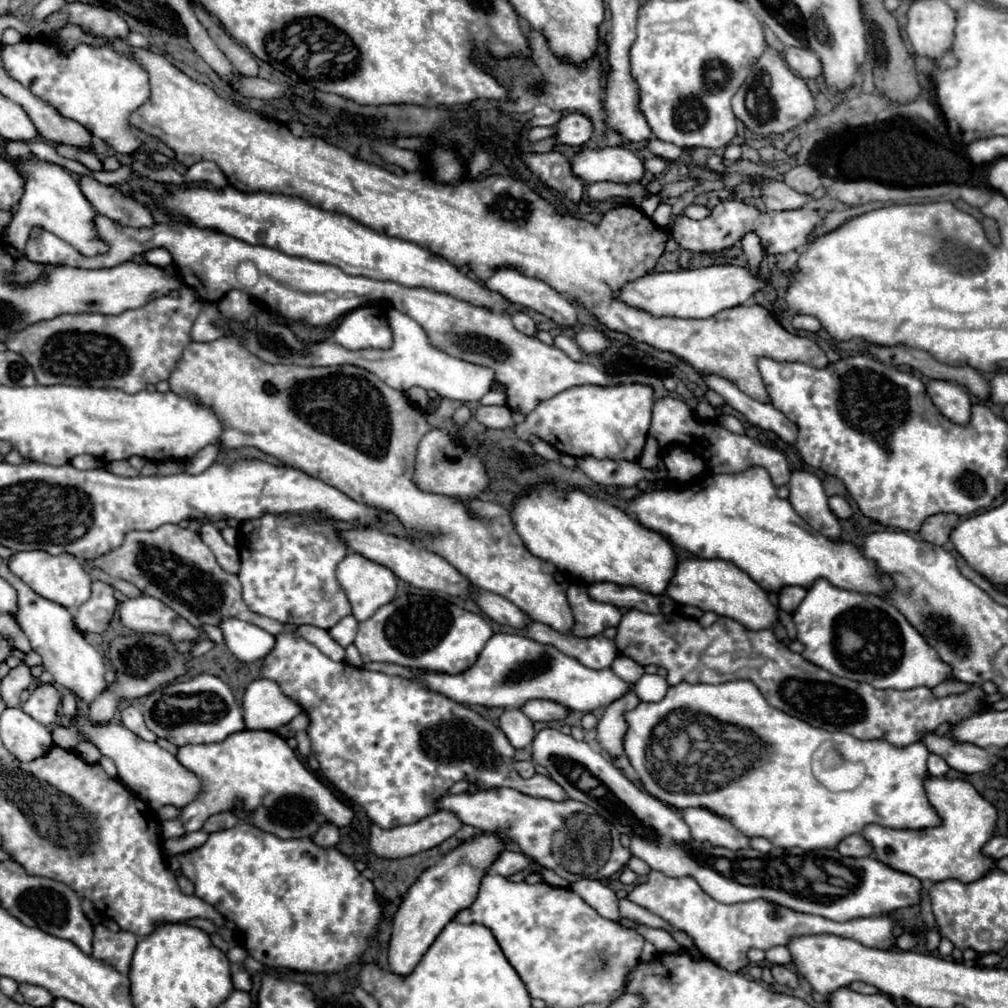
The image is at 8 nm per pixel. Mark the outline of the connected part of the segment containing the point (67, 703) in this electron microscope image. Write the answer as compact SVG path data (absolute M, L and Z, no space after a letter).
M67 692L65 696L63 696L63 714L67 716L67 718L73 718L75 716L75 712L77 712L77 698L75 698L75 694L73 692Z

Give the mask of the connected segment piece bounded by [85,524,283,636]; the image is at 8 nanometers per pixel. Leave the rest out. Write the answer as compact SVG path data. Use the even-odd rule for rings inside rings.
M163 524L153 532L129 532L119 548L85 564L101 568L113 578L125 578L127 582L135 584L143 594L161 600L197 628L203 624L217 626L217 620L233 616L255 624L273 636L283 632L281 622L255 614L247 608L241 598L241 582L237 574L227 574L217 564L213 552L203 544L199 534L191 532L189 528L181 528L177 524Z

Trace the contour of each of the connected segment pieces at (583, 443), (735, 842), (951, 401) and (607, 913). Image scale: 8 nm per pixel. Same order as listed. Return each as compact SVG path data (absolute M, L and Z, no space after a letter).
M617 384L617 386L575 386L569 388L549 400L543 400L531 414L525 416L521 424L515 426L515 434L529 442L531 436L537 436L551 444L557 452L569 454L573 458L609 458L609 460L637 460L647 440L647 430L651 424L651 408L653 408L653 388L643 384Z
M685 808L681 818L691 828L691 836L699 842L711 842L713 846L725 846L729 850L749 848L747 836L743 836L727 818L717 816L707 808Z
M929 380L927 394L937 410L955 424L967 424L971 420L971 402L969 394L953 382Z
M581 878L577 882L571 884L571 890L577 892L589 906L597 908L597 912L601 912L601 916L609 918L609 920L619 920L619 900L615 896L615 892L601 884L599 880L591 880L591 878Z

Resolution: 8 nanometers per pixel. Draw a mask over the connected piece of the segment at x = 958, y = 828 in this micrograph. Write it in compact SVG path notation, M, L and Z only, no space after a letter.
M927 778L927 798L935 806L943 824L925 830L893 830L885 826L865 826L863 834L873 844L877 858L891 868L909 872L921 882L943 882L949 878L975 882L995 868L995 858L983 854L983 846L993 838L997 808L987 802L969 782L949 778Z

